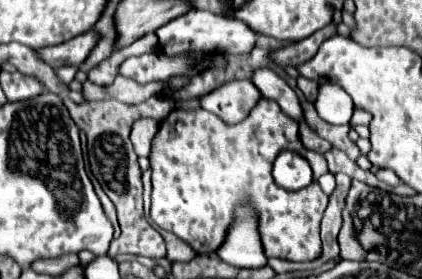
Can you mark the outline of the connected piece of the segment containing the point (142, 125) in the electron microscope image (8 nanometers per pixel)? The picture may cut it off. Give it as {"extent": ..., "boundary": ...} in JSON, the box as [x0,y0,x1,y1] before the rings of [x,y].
{"extent":[132,118,158,156],"boundary":[[[142,118],[132,126],[132,144],[138,156],[150,156],[152,140],[158,134],[158,122],[152,118]]]}

